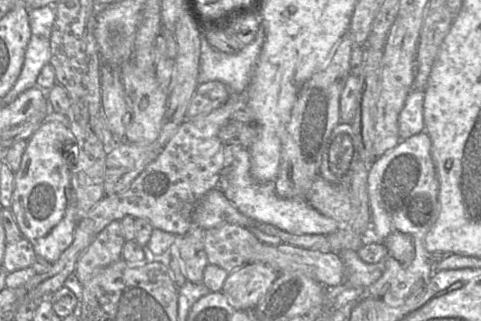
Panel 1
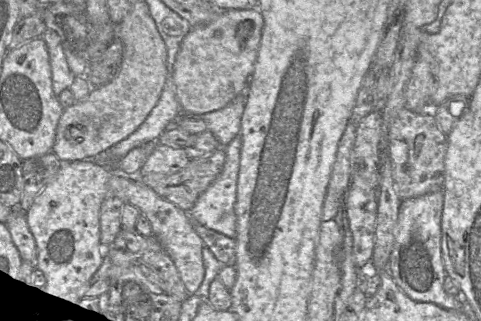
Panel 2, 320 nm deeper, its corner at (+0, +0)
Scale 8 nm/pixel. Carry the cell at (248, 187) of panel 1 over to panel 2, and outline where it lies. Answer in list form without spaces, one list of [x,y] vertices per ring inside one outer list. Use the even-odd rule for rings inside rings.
[[[236,136],[224,149],[225,162],[223,170],[217,179],[197,199],[195,205],[188,213],[191,219],[200,225],[220,233],[230,239],[236,240],[237,219],[235,215],[235,203],[237,200],[237,181],[240,166],[242,140]]]

